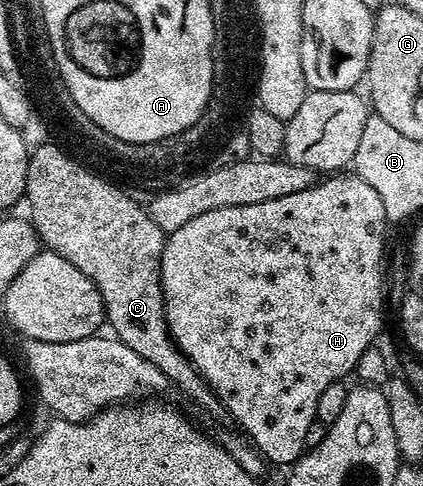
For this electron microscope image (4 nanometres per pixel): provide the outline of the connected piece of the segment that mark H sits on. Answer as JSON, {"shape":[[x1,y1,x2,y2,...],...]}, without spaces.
{"shape":[[342,172,337,176,326,176,323,180,315,181,312,188,308,188,304,192,292,192,292,196,280,196,280,200,264,200,264,204,244,204,240,208,216,208,212,212,204,212,204,216,196,216,192,220,188,220,188,224,184,224,184,228,176,228,166,239,166,247,162,253,162,295,166,301,166,322,170,325,170,336,176,345,189,358,194,367,202,373,202,379,214,390,214,394,222,401,222,405,228,414,232,414,239,426,244,430,245,437,249,439,255,450,262,455,267,463,275,462,278,466,289,467,298,461,306,450,304,444,304,436,308,436,308,428,312,425,312,420,316,418,316,404,320,400,320,395,324,393,324,388,328,388,328,384,343,381,347,376,353,375,358,368,360,356,364,356,364,352,369,346,375,345,378,333,382,330,382,249,386,246,386,225,388,219,384,212,384,200,380,200,380,195,376,193,376,188,372,188,372,184,368,184,364,179,355,176,350,172]]}

